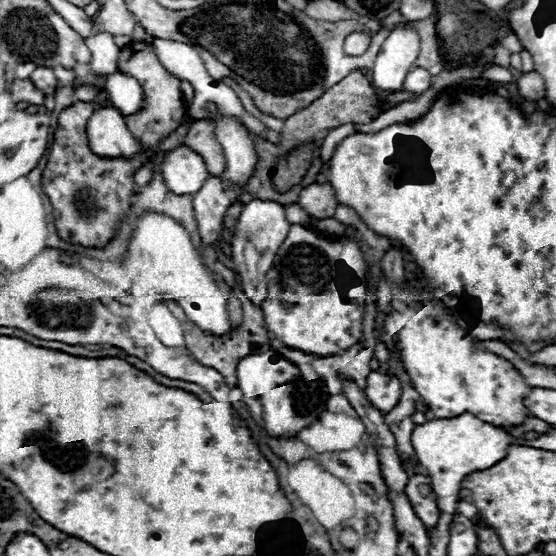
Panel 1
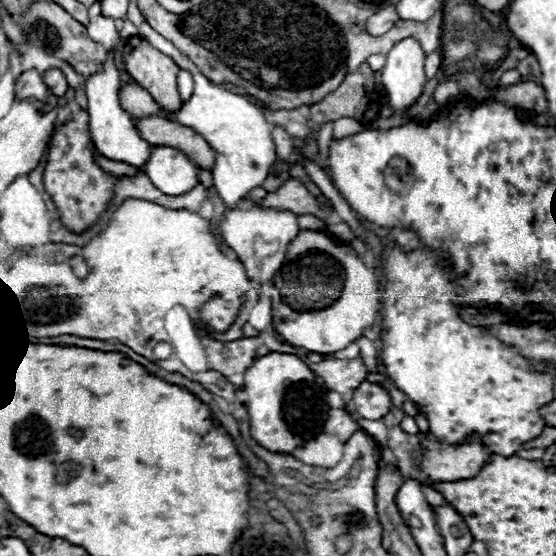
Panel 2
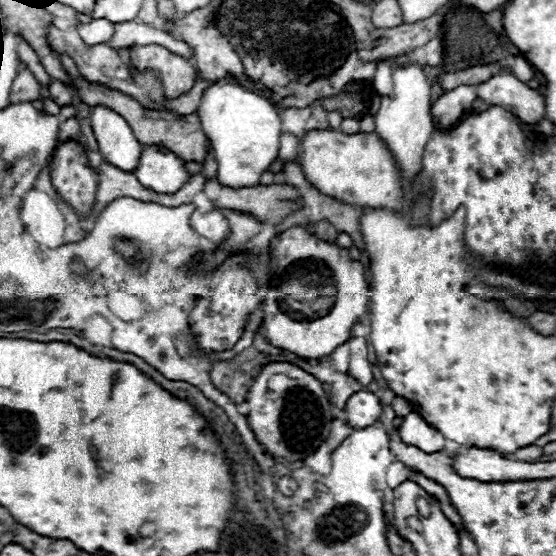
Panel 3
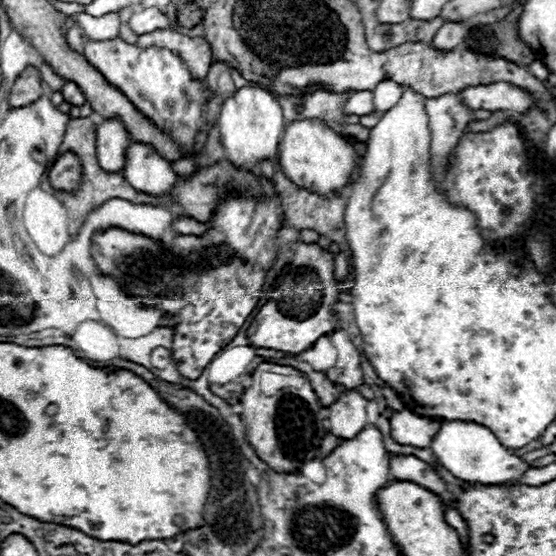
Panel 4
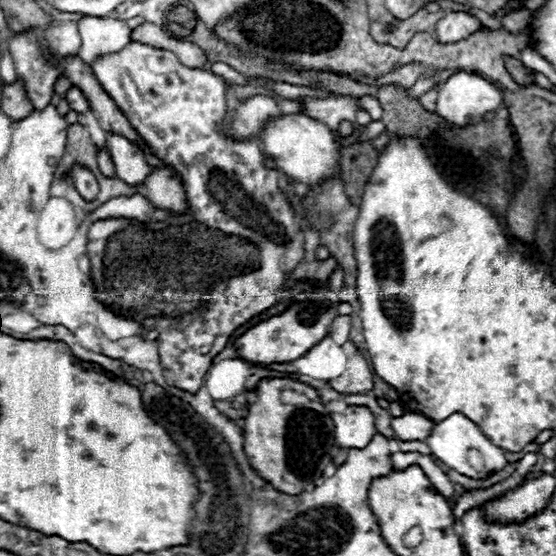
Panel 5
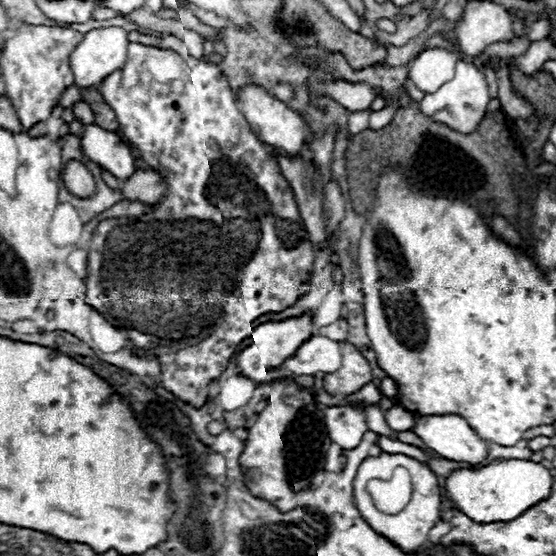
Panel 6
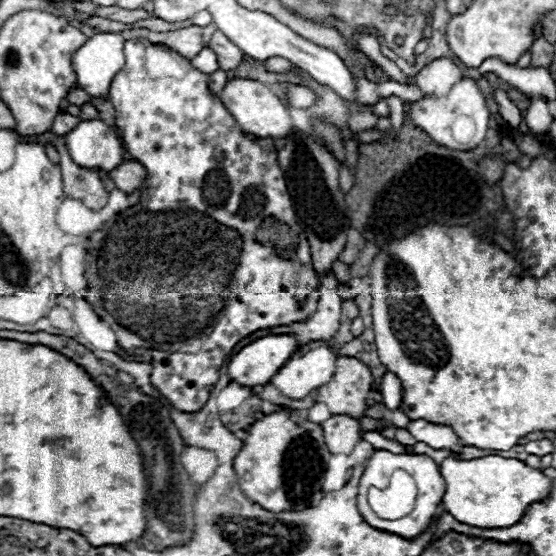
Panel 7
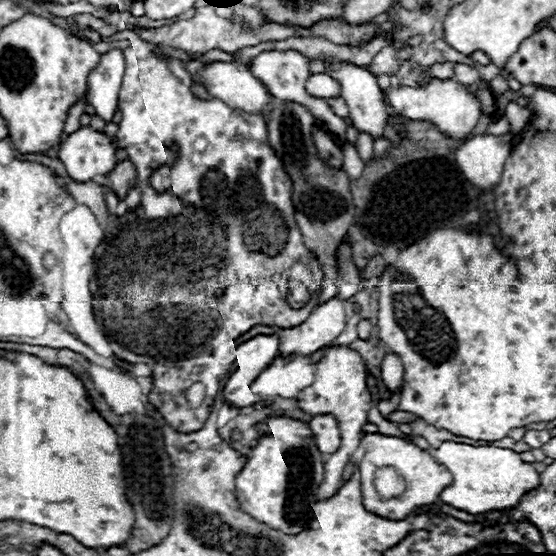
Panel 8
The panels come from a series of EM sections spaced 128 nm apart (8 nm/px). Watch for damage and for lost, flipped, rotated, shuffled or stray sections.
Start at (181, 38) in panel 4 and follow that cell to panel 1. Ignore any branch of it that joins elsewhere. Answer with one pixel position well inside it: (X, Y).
(164, 108)

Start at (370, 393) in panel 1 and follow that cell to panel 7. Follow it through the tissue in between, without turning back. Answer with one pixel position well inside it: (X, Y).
(342, 433)

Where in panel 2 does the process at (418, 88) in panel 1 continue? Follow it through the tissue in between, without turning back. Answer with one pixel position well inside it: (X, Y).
(433, 62)

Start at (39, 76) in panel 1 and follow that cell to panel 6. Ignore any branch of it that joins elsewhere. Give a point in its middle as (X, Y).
(83, 113)

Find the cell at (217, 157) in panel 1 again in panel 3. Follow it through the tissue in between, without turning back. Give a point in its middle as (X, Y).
(184, 136)

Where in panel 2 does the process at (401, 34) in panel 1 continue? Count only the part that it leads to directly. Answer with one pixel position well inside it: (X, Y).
(405, 80)

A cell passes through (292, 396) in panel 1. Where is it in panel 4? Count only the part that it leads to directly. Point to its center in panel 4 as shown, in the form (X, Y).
(283, 430)

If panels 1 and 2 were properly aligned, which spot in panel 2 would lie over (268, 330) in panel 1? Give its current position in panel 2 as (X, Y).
(276, 323)

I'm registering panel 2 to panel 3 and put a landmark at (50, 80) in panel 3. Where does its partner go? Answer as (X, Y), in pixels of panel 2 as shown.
(51, 78)

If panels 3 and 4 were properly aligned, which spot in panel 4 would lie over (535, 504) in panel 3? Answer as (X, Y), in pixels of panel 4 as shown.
(539, 506)

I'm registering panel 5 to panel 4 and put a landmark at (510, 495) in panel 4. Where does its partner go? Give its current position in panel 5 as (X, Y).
(512, 496)

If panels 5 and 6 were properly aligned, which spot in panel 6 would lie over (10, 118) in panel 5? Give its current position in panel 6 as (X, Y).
(8, 126)

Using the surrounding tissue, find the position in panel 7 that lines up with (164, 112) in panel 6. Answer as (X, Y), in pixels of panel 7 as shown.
(163, 106)

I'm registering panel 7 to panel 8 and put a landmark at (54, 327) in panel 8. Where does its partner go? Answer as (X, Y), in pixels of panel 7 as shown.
(51, 319)

